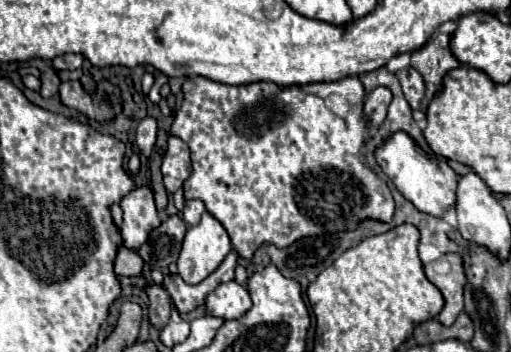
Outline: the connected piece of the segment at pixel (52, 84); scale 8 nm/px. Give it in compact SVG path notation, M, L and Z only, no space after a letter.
M40 61L38 63L38 69L40 69L40 81L42 81L42 87L40 87L40 95L42 97L50 97L50 95L54 95L56 91L58 91L58 85L60 85L60 79L58 79L58 75L56 73L52 73L52 69L50 69L50 65L48 63L44 63L44 61Z

